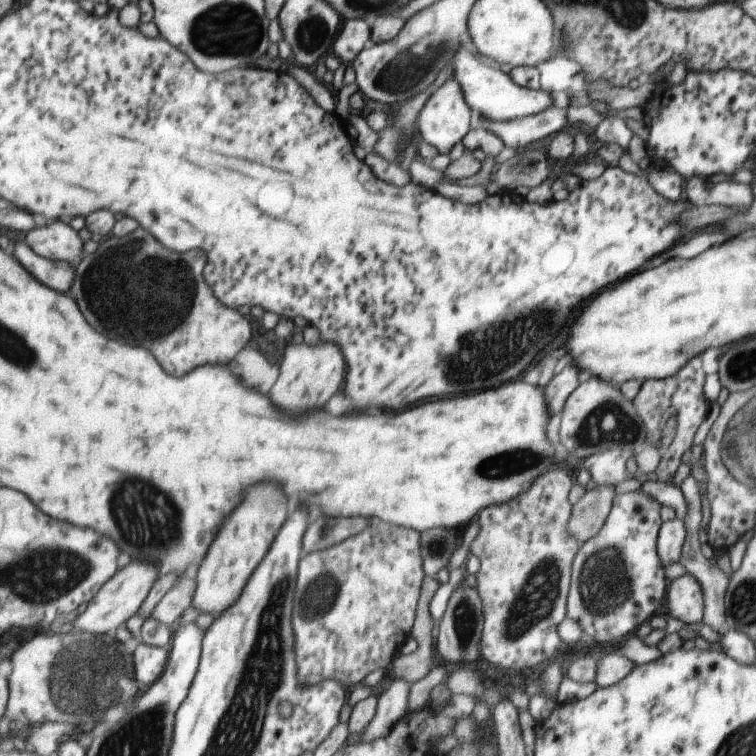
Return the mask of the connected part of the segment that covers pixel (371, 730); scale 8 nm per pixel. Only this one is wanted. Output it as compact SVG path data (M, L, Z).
M399 677L377 698L374 718L361 732L360 742L372 742L376 738L384 738L390 734L393 726L408 714L410 688L412 684Z

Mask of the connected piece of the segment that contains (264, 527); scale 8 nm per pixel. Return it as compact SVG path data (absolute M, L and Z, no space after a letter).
M264 484L262 488L254 488L250 492L250 500L230 516L230 524L226 524L226 532L216 538L214 546L210 546L200 567L194 572L196 592L192 606L200 613L220 616L240 598L248 578L258 568L258 564L268 554L272 540L288 518L288 500L282 494L280 486Z

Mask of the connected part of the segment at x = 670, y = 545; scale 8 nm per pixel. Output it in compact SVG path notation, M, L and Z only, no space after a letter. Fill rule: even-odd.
M675 517L663 524L657 541L658 558L668 566L680 560L682 546L686 540L684 521Z

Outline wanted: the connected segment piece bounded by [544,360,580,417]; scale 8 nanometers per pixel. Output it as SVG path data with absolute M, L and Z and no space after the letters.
M574 360L560 372L556 374L550 384L546 385L546 404L549 405L550 417L556 416L565 407L566 399L577 390L578 382L578 372L580 368L574 364Z

